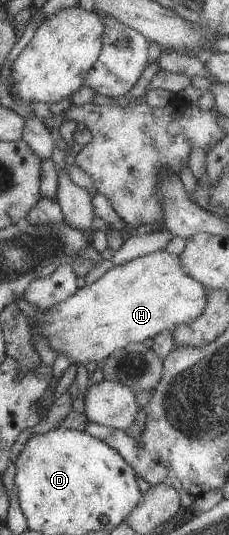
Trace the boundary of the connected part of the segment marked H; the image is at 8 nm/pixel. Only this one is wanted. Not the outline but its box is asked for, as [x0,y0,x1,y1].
[17,250,206,365]

